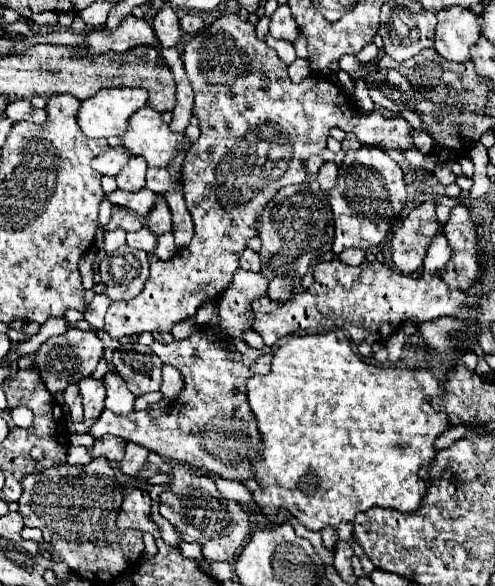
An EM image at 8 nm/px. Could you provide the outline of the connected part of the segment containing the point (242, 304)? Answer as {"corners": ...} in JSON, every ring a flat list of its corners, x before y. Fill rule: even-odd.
{"corners":[[239,268,235,272,235,278,231,282,231,286,221,294,221,298,217,300,217,308,219,308,219,324,215,326,197,326,197,330,185,338,185,340,173,340,169,344,163,342,153,342,149,348,151,352,155,352,165,364,175,366,185,382,183,392,177,396,177,400,171,406,171,414,169,416,161,416,161,418,151,418,147,412,131,412,131,414,111,414,109,410,103,410,101,416,95,420,95,424,89,428,89,434,93,438,101,438,105,434,115,434,121,436,127,442,139,444,151,452,157,452,161,456,167,458,177,458,183,460,195,468,205,468,225,480,251,480,255,478,255,462,261,458,261,442,263,436,257,430,257,422,255,416,249,408,249,400,247,400,247,378,255,374,255,368,251,368,245,362,241,362,241,354,233,352,229,348,229,338,242,338,244,332,252,329,254,314,251,308,253,300,257,296,265,296,267,294,267,278,259,272,247,272,243,268]]}

